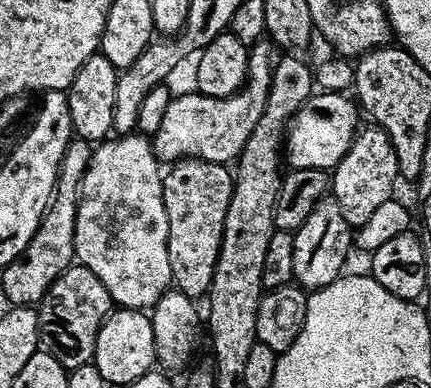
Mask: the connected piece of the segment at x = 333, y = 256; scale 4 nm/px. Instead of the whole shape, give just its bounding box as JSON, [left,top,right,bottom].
[293,196,354,292]

